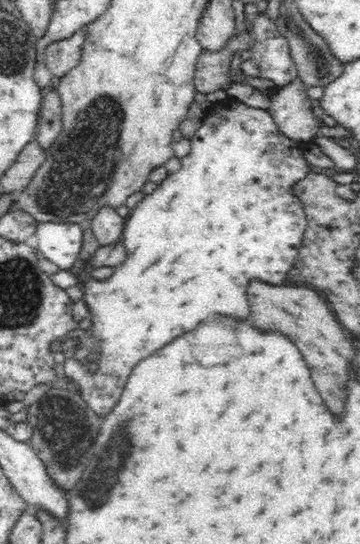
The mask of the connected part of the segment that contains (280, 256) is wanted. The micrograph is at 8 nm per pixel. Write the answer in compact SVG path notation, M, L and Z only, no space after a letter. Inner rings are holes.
M232 97L210 105L206 111L205 118L202 119L202 126L195 131L190 142L190 153L186 157L179 159L181 168L175 174L169 174L168 177L161 181L151 195L146 194L142 201L138 202L134 209L130 210L122 231L124 236L122 245L126 248L126 259L120 265L114 267L114 273L108 279L98 280L90 278L81 284L83 298L90 311L91 327L89 329L89 337L93 339L94 351L87 358L66 357L62 363L62 373L65 381L79 387L79 395L87 401L88 406L92 407L91 410L96 411L98 415L108 415L110 409L118 403L130 372L142 359L146 359L156 349L160 349L166 343L170 343L174 337L192 331L210 313L246 317L251 310L249 299L246 295L248 283L252 279L262 279L262 281L272 283L272 285L285 283L286 273L290 271L290 267L293 267L294 261L298 257L298 249L302 245L302 239L304 239L304 233L306 233L306 212L304 212L302 201L296 195L293 195L292 187L294 187L294 183L304 179L306 175L317 171L303 156L304 151L308 151L308 144L292 140L282 134L278 130L278 124L274 122L274 118L272 118L272 114L268 110L250 107ZM92 361L96 361L98 364L98 370L95 373L88 372L88 367L86 366Z

